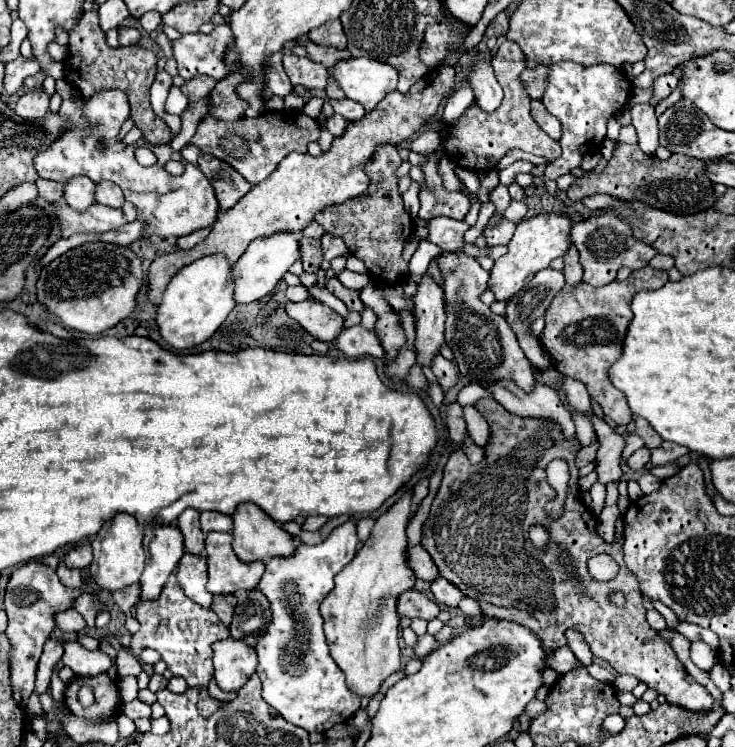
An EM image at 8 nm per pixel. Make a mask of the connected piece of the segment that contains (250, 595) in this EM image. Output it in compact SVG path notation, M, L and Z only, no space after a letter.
M250 590L244 594L244 598L238 602L234 610L230 634L232 638L244 640L246 644L254 646L260 634L264 634L264 628L268 628L270 620L272 620L272 612L266 596L260 590Z

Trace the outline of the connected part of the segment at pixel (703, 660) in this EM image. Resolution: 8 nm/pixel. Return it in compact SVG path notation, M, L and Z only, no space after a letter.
M692 642L690 644L690 660L700 670L712 670L712 666L718 662L716 652L706 642Z

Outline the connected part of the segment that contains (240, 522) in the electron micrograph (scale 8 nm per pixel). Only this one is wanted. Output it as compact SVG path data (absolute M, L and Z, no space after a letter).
M252 502L238 504L232 518L232 548L244 562L288 556L296 548L294 538Z

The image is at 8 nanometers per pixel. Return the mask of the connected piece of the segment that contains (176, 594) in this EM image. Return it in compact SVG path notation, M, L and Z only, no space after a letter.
M176 574L168 578L158 598L136 604L136 620L140 622L140 630L130 640L130 652L134 656L140 656L146 648L154 648L156 652L160 652L162 660L174 676L182 676L190 688L200 690L198 710L202 718L210 718L214 712L224 708L224 702L218 702L208 694L208 684L214 678L212 644L230 636L228 626L224 626L210 608L202 608L200 604L190 600L178 584Z

